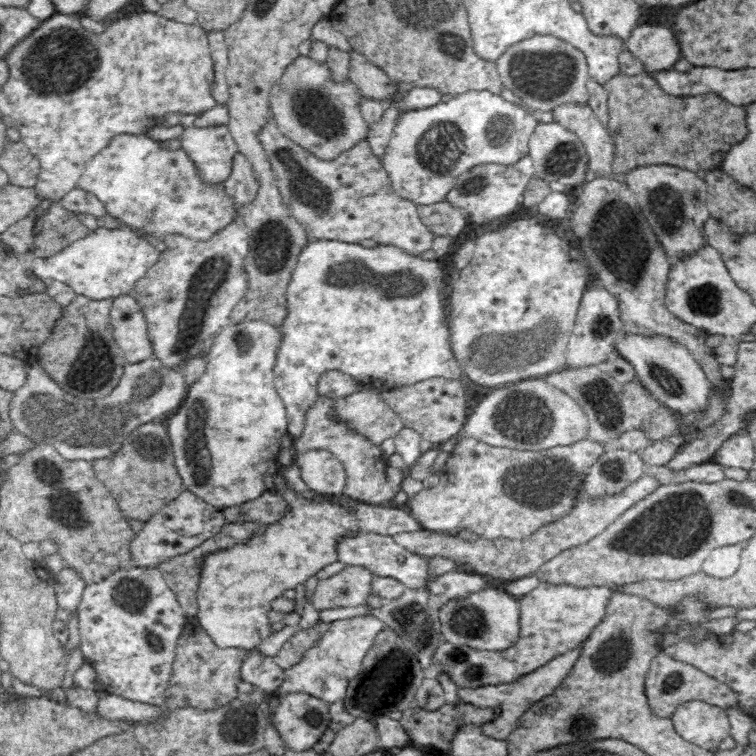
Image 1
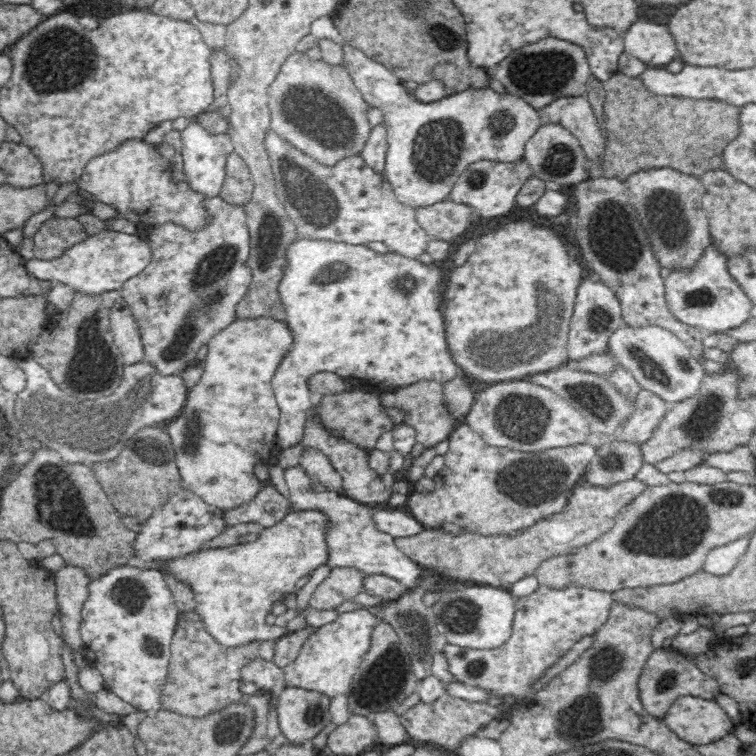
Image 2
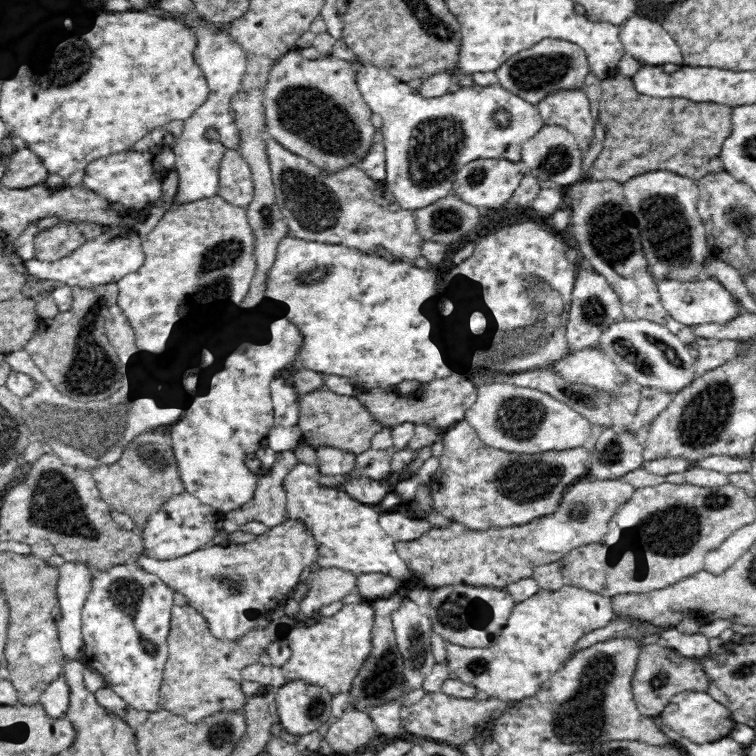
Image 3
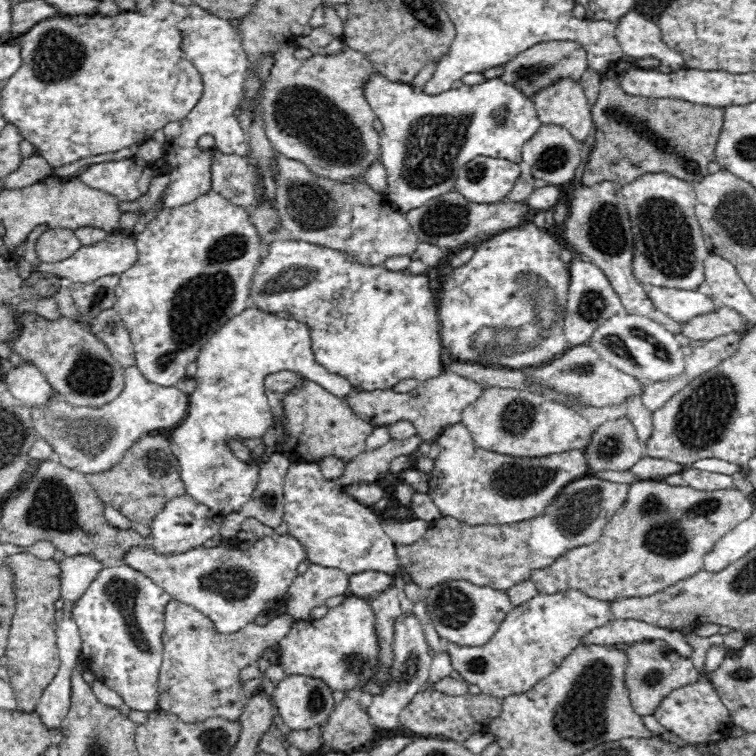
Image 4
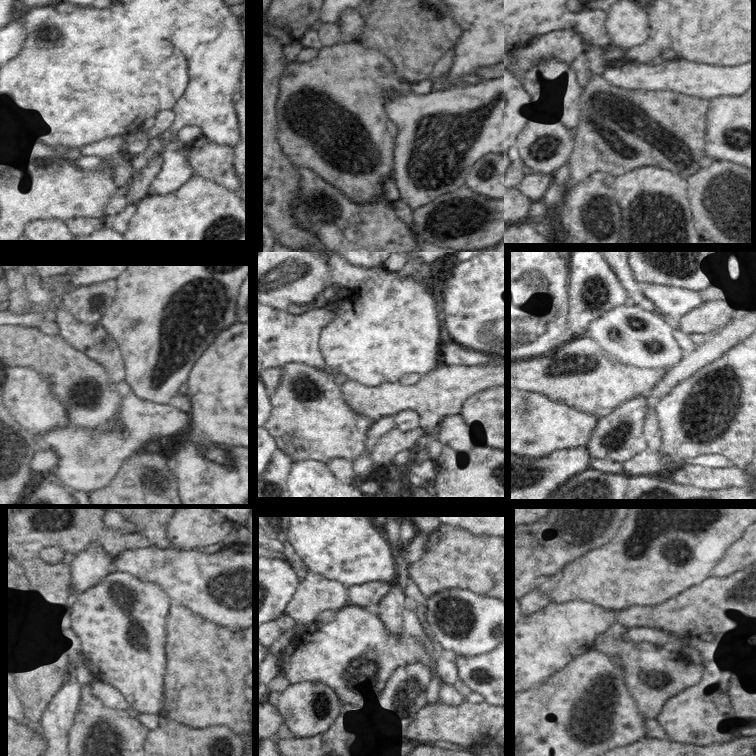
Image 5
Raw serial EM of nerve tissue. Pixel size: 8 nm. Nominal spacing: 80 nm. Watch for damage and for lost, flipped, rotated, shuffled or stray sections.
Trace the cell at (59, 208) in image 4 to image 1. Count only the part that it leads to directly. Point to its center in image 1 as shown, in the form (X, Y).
(3, 208)

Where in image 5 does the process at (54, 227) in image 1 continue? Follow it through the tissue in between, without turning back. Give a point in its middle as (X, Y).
(47, 235)

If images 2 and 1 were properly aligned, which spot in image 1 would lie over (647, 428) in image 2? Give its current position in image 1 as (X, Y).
(647, 428)

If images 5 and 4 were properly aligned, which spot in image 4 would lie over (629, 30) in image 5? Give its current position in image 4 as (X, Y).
(634, 40)

